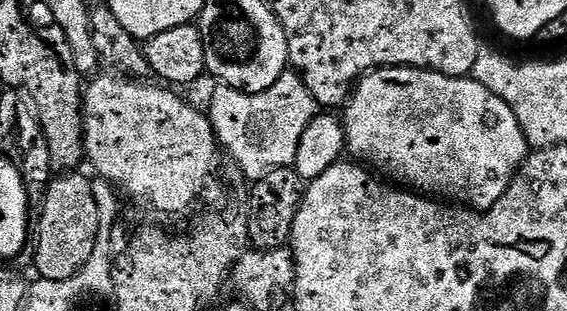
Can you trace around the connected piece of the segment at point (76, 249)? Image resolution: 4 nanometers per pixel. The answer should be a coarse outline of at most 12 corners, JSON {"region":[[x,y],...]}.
{"region":[[60,174],[34,232],[39,279],[74,278],[98,242],[92,180]]}

